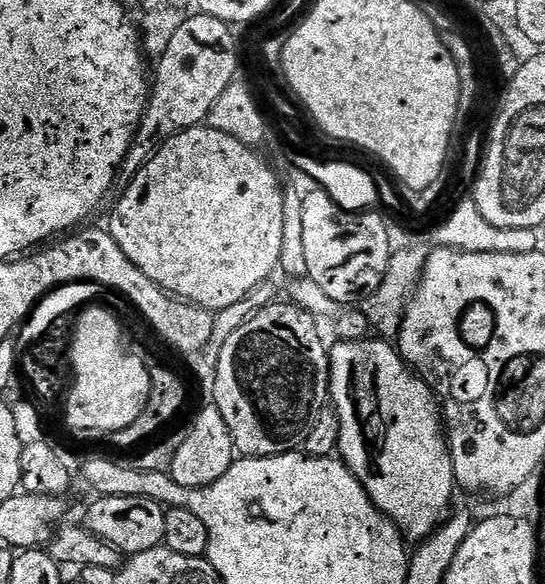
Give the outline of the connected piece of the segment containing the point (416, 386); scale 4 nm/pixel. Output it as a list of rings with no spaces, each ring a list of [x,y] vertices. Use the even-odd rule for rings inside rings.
[[[369,338],[358,342],[341,340],[331,345],[328,396],[336,414],[336,447],[339,459],[358,478],[377,510],[396,523],[401,536],[423,542],[444,523],[453,507],[452,495],[458,492],[452,451],[448,449],[442,405],[436,393],[388,344],[391,343],[384,338]]]

